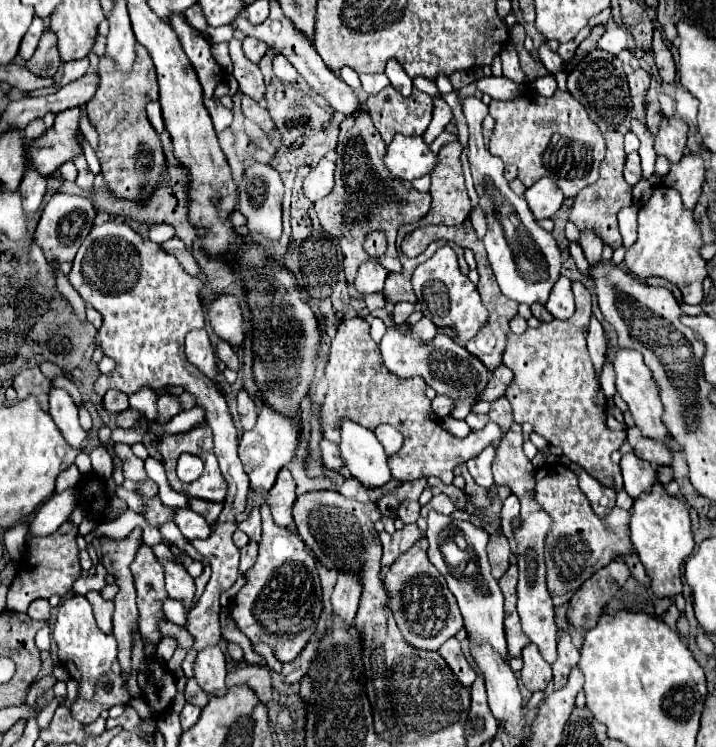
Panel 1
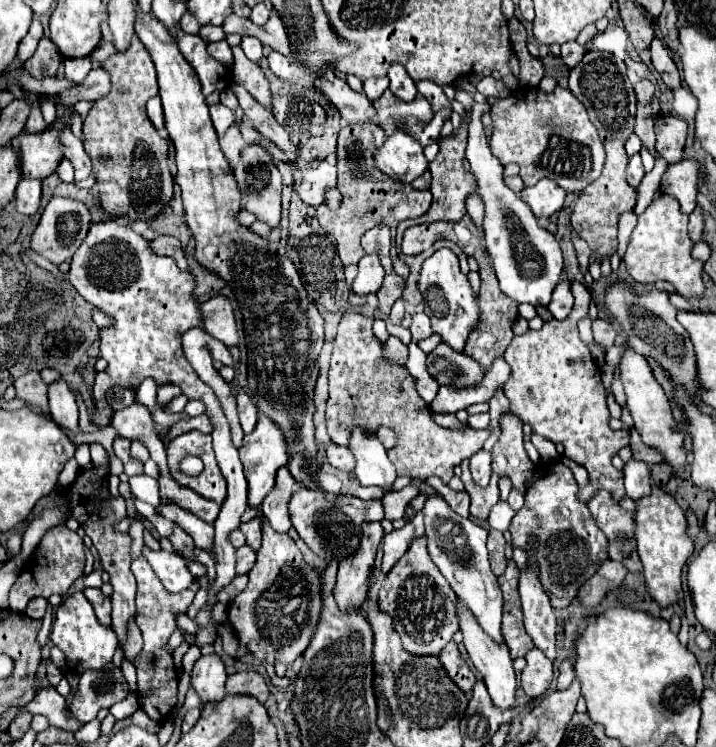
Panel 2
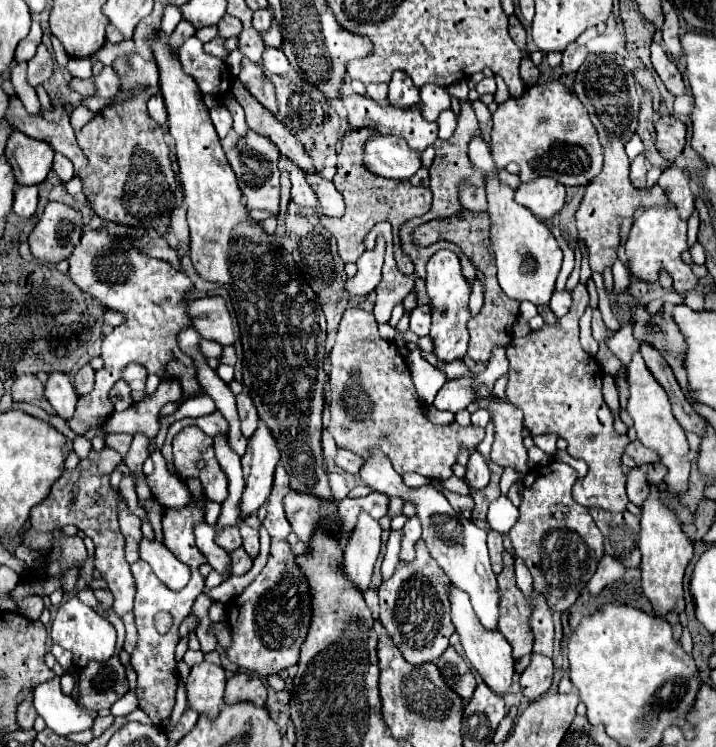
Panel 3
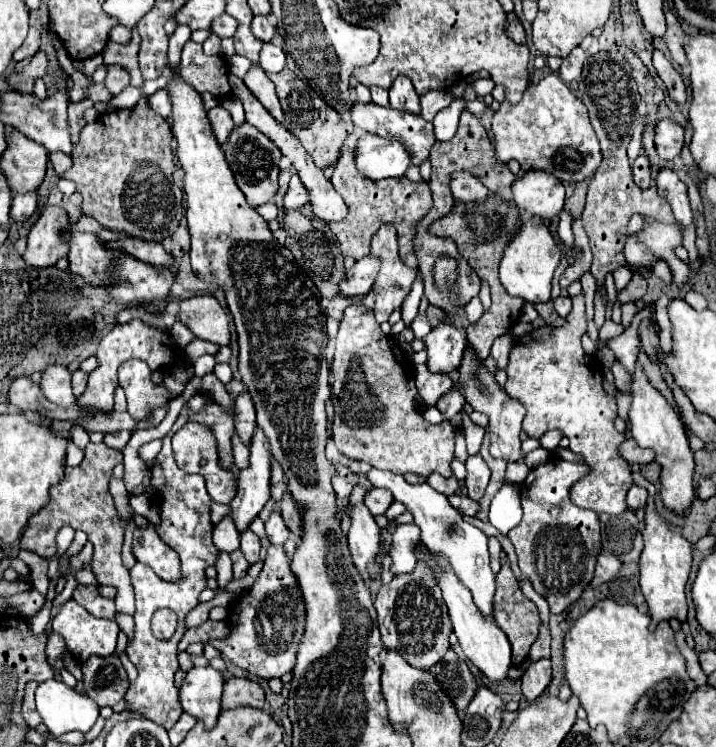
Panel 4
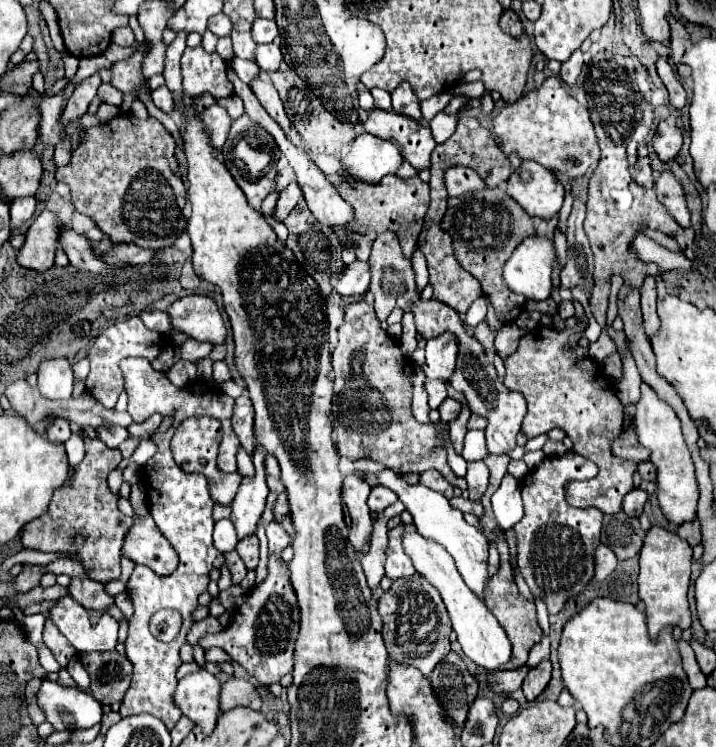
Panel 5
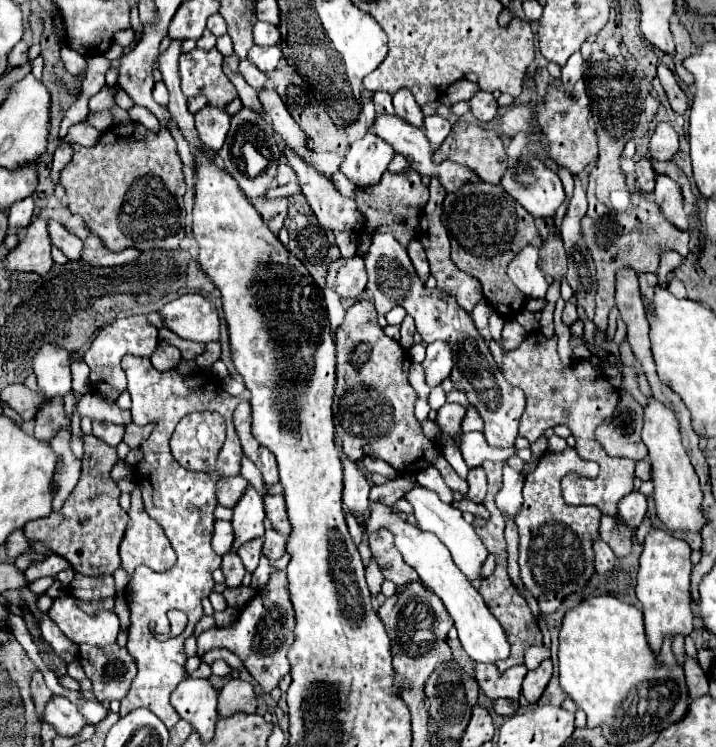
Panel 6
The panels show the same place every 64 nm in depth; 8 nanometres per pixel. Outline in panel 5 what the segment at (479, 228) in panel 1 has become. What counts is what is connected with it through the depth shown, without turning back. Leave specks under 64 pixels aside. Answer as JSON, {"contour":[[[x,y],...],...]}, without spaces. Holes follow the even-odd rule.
{"contour":[[[462,166],[450,168],[444,180],[446,180],[446,188],[450,196],[464,196],[466,192],[486,188],[484,180],[480,180],[480,176],[472,168],[462,168]]]}

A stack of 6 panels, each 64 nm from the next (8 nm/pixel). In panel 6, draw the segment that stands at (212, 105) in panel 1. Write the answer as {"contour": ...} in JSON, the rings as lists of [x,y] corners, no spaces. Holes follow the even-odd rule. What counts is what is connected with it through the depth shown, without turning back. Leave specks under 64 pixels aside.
{"contour":[[[206,106],[200,112],[196,112],[194,118],[202,144],[206,144],[206,148],[210,150],[220,150],[230,126],[230,116],[226,114],[226,110],[216,106]]]}

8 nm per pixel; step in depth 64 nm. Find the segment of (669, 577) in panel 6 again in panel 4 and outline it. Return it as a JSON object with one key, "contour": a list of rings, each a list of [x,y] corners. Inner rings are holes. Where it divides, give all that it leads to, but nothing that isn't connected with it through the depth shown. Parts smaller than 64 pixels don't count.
{"contour":[[[633,473],[633,481],[646,488],[648,491],[648,504],[646,504],[646,526],[642,532],[644,550],[640,556],[640,588],[648,602],[650,616],[652,616],[652,628],[656,628],[658,622],[678,618],[680,622],[686,620],[686,580],[692,566],[692,544],[680,534],[674,532],[674,526],[660,516],[660,512],[654,506],[656,487],[648,482],[640,473]]]}

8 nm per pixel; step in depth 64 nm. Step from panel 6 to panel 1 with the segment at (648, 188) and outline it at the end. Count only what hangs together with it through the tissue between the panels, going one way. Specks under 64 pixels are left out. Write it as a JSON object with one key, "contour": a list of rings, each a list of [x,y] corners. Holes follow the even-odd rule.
{"contour":[[[632,152],[626,156],[626,166],[624,166],[624,178],[630,186],[638,184],[640,178],[642,178],[642,172],[640,172],[640,156],[638,152]]]}

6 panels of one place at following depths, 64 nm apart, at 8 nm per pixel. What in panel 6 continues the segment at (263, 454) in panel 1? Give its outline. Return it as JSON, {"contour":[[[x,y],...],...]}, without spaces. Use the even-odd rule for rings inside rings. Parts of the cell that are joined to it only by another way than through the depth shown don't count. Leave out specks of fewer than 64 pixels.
{"contour":[[[248,486],[238,504],[234,506],[232,524],[236,540],[232,552],[236,552],[236,548],[240,548],[240,544],[244,544],[246,540],[264,536],[264,518],[264,496],[254,486]]]}

